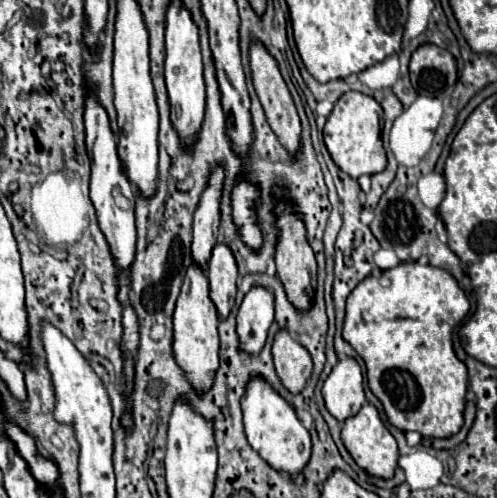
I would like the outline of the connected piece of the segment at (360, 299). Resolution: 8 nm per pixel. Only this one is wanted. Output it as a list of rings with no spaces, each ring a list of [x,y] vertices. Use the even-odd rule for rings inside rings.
[[[401,262],[399,266],[385,270],[383,276],[389,280],[389,286],[383,286],[381,278],[367,276],[367,280],[359,282],[355,292],[347,298],[343,338],[351,342],[365,360],[369,388],[381,400],[385,414],[395,428],[419,432],[423,438],[451,438],[465,422],[465,394],[469,388],[467,366],[453,350],[453,328],[469,314],[471,304],[457,280],[447,270],[431,264]]]

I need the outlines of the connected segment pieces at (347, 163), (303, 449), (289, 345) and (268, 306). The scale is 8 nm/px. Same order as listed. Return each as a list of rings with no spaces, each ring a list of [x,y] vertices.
[[[345,92],[337,102],[333,112],[327,118],[323,128],[325,146],[333,158],[333,162],[347,172],[351,178],[359,178],[363,174],[379,174],[387,166],[387,154],[381,140],[381,122],[379,122],[381,106],[375,98],[363,92]]]
[[[251,378],[245,386],[241,408],[245,434],[251,448],[259,452],[259,456],[265,462],[269,462],[275,470],[297,476],[311,456],[311,438],[307,428],[297,418],[295,410],[291,408],[291,404],[287,404],[285,398],[265,378]]]
[[[283,328],[277,332],[273,342],[273,362],[285,388],[301,392],[307,378],[313,372],[313,360],[309,350]]]
[[[253,286],[245,294],[237,314],[237,332],[245,352],[257,354],[259,348],[263,348],[267,330],[273,322],[273,312],[275,312],[275,296],[269,288]]]

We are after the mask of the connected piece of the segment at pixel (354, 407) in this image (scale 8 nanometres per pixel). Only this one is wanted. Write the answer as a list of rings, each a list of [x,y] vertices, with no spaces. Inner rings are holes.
[[[343,358],[337,362],[337,366],[333,366],[323,384],[323,398],[327,410],[339,422],[359,412],[365,402],[365,390],[363,372],[355,358]]]

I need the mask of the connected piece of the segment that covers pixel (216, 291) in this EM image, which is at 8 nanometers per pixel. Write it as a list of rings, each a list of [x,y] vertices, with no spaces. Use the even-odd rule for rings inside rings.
[[[217,244],[213,248],[207,272],[211,284],[211,300],[215,300],[215,308],[219,316],[225,318],[235,304],[237,280],[239,280],[239,268],[227,244]]]

